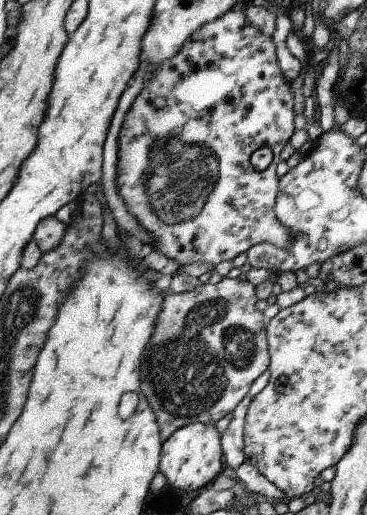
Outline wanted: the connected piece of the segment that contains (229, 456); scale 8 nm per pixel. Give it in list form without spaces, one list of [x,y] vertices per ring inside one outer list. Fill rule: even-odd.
[[[247,394],[233,410],[233,418],[225,432],[222,433],[222,453],[231,471],[237,470],[246,461],[243,432],[247,408],[251,402],[253,398]]]

